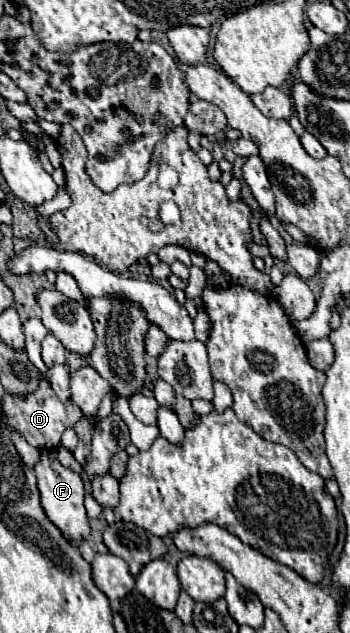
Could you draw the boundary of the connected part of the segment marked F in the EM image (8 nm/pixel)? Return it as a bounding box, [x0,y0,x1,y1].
[33,448,89,544]

